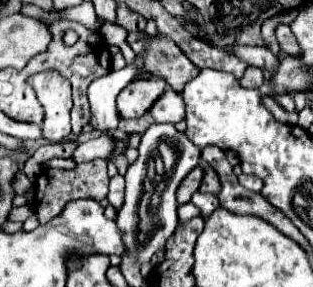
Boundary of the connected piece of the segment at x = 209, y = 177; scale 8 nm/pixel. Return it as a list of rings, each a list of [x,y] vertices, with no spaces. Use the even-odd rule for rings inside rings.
[[[209,165],[203,167],[203,181],[201,181],[199,191],[203,191],[203,193],[211,193],[211,195],[217,195],[217,193],[221,191],[219,177],[217,177],[217,173],[213,171],[213,167],[209,167]]]

